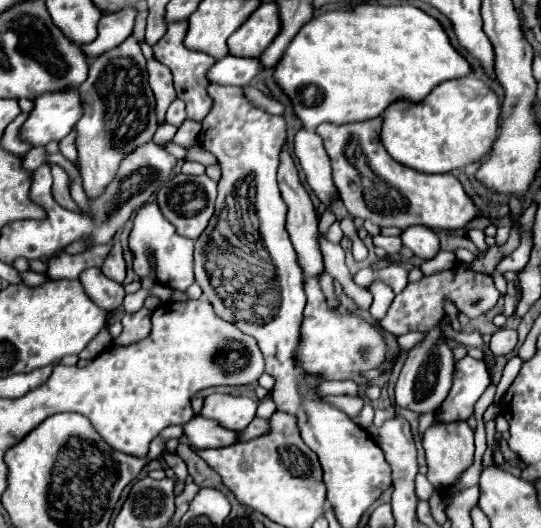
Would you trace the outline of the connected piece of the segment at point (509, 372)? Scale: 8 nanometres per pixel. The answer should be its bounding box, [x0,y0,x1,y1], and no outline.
[494,356,523,404]

